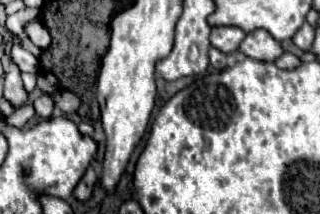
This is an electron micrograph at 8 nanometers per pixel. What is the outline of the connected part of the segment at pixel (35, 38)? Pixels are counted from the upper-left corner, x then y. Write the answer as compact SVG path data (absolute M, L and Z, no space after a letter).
M27 22L25 24L25 34L29 36L31 42L39 42L41 48L47 48L47 44L51 42L51 36L41 22Z

